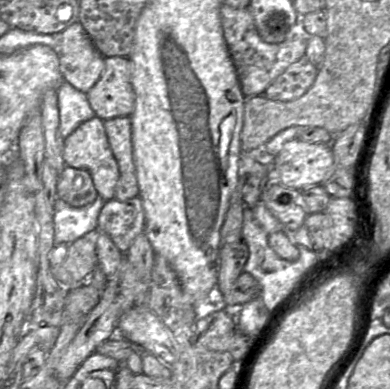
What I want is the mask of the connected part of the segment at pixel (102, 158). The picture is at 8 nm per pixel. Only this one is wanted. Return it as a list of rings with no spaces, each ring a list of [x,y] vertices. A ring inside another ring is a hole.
[[[95,115],[80,124],[63,140],[63,159],[66,165],[77,169],[85,169],[90,174],[98,196],[104,201],[114,198],[119,179],[119,169],[108,143],[102,119]]]

